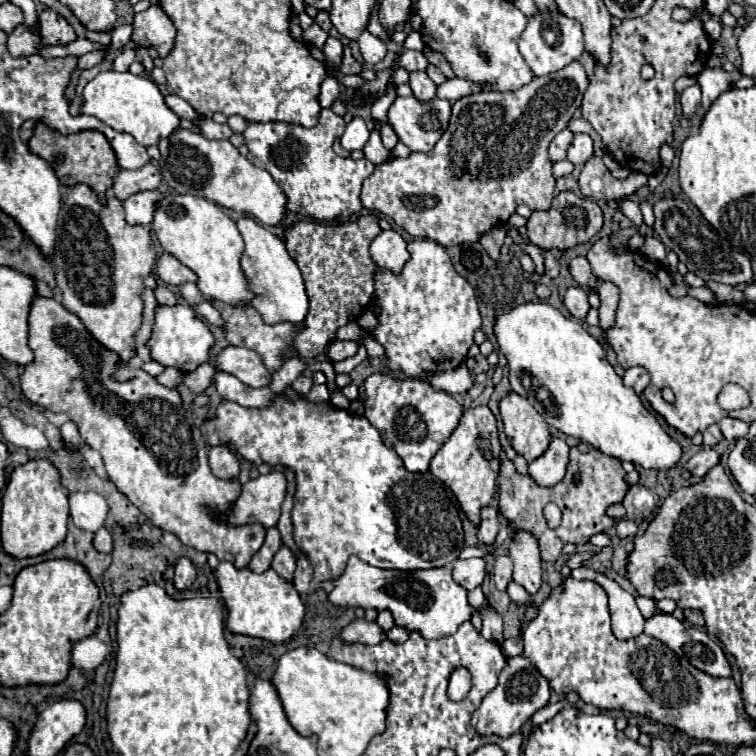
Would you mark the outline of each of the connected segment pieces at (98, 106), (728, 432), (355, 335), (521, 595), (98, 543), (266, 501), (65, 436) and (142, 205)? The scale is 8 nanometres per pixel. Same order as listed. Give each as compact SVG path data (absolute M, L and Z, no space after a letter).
M100 72L84 88L82 114L96 116L116 132L126 132L136 138L144 148L156 146L162 138L172 136L180 128L180 118L166 106L166 100L158 86L146 76L134 76L130 72Z
M730 416L722 418L722 420L718 422L718 426L720 426L720 430L722 430L722 436L729 441L742 438L742 436L748 434L748 424L746 424L746 422L740 422L740 420L734 420L734 418L730 418Z
M350 322L348 326L342 326L340 330L336 330L338 340L360 340L362 334L366 334L366 332L356 322Z
M510 582L508 588L506 588L506 592L508 592L508 596L510 596L516 604L526 604L526 602L530 602L530 594L528 594L520 584L516 584L516 582Z
M100 528L100 530L96 532L94 546L96 546L96 550L100 550L100 552L110 552L110 550L112 550L112 534L110 534L106 528Z
M272 470L270 474L264 474L264 476L258 476L254 480L248 480L242 486L242 492L240 492L238 500L234 502L232 512L230 512L230 516L226 520L230 524L252 524L252 522L260 522L266 528L274 528L278 524L278 518L280 518L280 508L282 508L284 496L286 496L286 478L284 478L282 472Z
M68 422L68 424L64 424L62 428L60 428L60 432L62 432L62 440L64 440L64 444L66 444L66 448L72 448L72 450L78 450L80 448L80 434L78 434L78 428L72 424L72 422Z
M148 190L148 192L138 192L130 198L124 200L124 210L126 210L126 222L128 224L142 224L150 226L154 220L154 212L160 204L164 194L160 190Z

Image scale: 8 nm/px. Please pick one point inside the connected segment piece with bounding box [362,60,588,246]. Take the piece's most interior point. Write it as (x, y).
(447, 195)

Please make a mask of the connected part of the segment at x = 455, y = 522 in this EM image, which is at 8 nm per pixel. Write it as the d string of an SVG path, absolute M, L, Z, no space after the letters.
M278 396L276 402L266 408L244 408L234 402L222 402L216 418L202 426L202 434L208 446L230 442L236 452L252 464L264 460L274 466L278 462L296 472L298 506L292 512L294 542L310 558L314 582L340 578L352 554L378 568L426 570L454 562L464 548L462 520L444 484L430 472L408 472L400 456L382 442L380 432L366 416L338 410L328 402L288 402L284 396Z

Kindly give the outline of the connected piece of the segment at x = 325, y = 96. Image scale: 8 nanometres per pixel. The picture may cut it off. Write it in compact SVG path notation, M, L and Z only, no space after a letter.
M326 76L326 80L322 82L322 90L320 90L320 106L322 108L330 108L334 104L334 100L340 94L340 84L336 78Z

